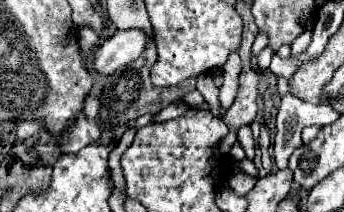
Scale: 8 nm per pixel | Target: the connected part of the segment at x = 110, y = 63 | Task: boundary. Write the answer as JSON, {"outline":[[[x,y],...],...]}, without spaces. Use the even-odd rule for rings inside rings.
{"outline":[[[128,28],[114,32],[104,44],[98,48],[94,66],[100,74],[112,74],[116,68],[130,64],[140,58],[140,54],[148,46],[148,34],[140,28]]]}

